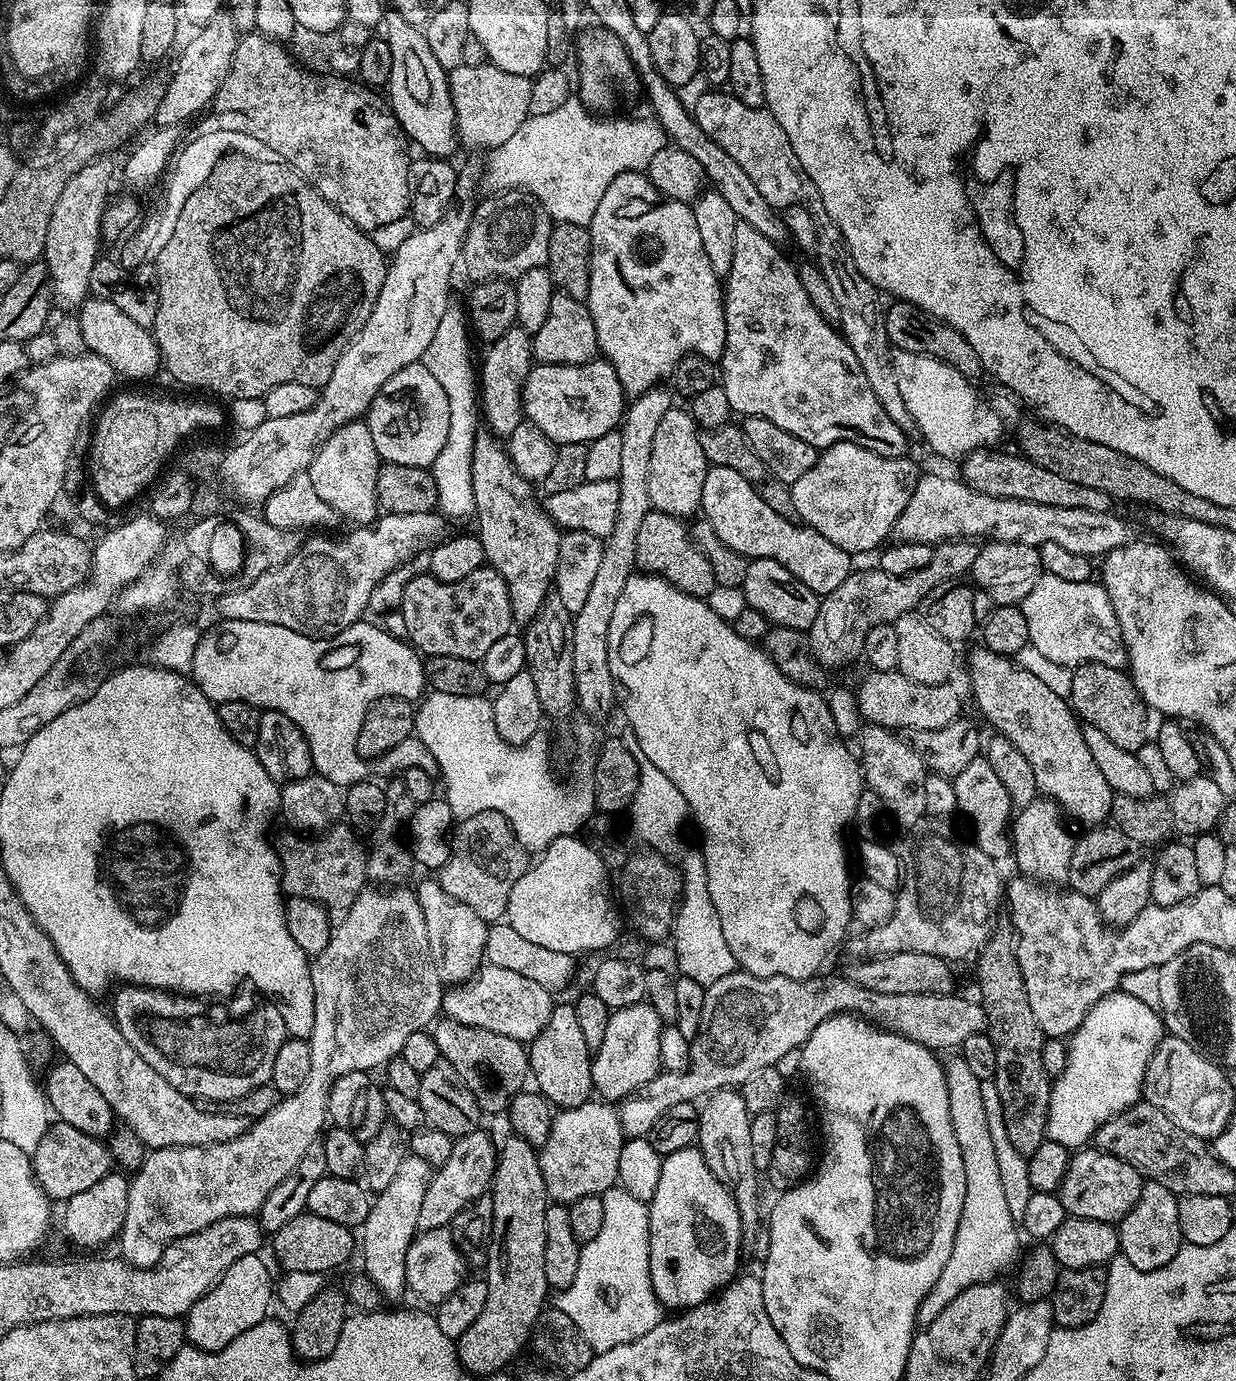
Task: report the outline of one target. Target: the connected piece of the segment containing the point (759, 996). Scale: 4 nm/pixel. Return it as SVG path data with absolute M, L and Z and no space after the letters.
M737 970L726 974L726 978L718 978L718 982L707 985L704 989L706 994L706 1002L702 1002L702 1022L698 1026L698 1034L691 1041L691 1064L687 1072L667 1072L661 1071L660 1075L646 1085L646 1091L643 1094L633 1094L618 1104L620 1113L620 1125L624 1131L625 1137L628 1138L644 1138L652 1131L654 1122L658 1122L658 1118L662 1118L662 1114L666 1114L666 1110L672 1109L679 1104L690 1104L699 1101L701 1098L707 1098L710 1093L717 1092L720 1088L736 1088L742 1086L746 1082L746 1078L750 1078L750 1074L758 1074L758 1070L766 1070L776 1065L778 1058L782 1058L782 1054L787 1054L795 1048L803 1048L804 1044L810 1038L810 1034L814 1034L814 1030L818 1030L818 1026L828 1016L838 1016L841 1014L855 1014L857 1017L863 1018L865 1021L871 1022L873 1025L879 1026L885 1032L896 1032L899 1036L910 1038L914 1042L918 1042L922 1046L933 1050L941 1050L940 1048L952 1048L948 1050L956 1050L964 1045L966 1038L970 1038L970 1034L978 1034L985 1031L988 1026L988 1019L984 1013L983 1003L979 999L967 1000L964 996L956 996L952 992L946 994L882 994L878 990L866 990L866 986L858 986L854 982L850 982L847 975L828 976L825 980L821 978L813 978L811 980L795 980L794 978L786 978L785 976L755 976L743 970Z

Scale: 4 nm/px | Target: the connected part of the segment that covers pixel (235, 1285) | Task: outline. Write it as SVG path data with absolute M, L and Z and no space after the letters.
M253 1254L238 1258L234 1266L230 1266L220 1275L215 1286L205 1296L198 1298L198 1302L194 1302L186 1317L186 1340L191 1347L201 1348L204 1352L222 1350L230 1346L230 1342L238 1338L238 1334L258 1326L269 1315L268 1307L271 1306L272 1300L274 1304L274 1276L272 1280L271 1274L268 1273L268 1264L262 1257L263 1255Z

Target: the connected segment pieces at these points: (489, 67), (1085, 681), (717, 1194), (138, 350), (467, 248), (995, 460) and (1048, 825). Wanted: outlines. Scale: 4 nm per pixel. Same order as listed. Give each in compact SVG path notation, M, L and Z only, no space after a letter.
M494 63L483 64L482 66L466 66L460 64L448 72L448 85L454 102L454 114L456 115L456 135L461 145L469 144L472 150L484 148L491 150L502 146L502 142L508 141L514 130L522 126L522 122L529 116L530 94L533 77L522 74L510 74L502 70Z
M1098 662L1077 664L1072 669L1070 694L1067 699L1072 711L1084 724L1094 726L1094 730L1102 730L1106 738L1110 738L1122 750L1137 752L1143 744L1149 743L1148 716L1150 709L1138 694L1131 675L1127 671L1110 666L1102 666Z
M693 1146L682 1150L674 1150L674 1154L663 1157L662 1174L658 1178L658 1190L654 1190L654 1198L648 1204L648 1217L650 1218L650 1280L654 1286L654 1294L660 1299L661 1305L665 1309L683 1310L698 1306L702 1302L711 1300L720 1289L725 1288L727 1284L736 1279L741 1271L740 1247L745 1247L746 1244L744 1231L742 1230L742 1218L738 1214L738 1206L734 1202L730 1190L726 1186L722 1186L722 1182L718 1182L714 1170L710 1170L710 1166L706 1164L706 1158L701 1154L699 1147Z
M89 298L80 305L78 319L82 328L82 338L87 351L100 356L112 367L113 373L129 376L132 380L144 380L152 376L161 367L160 352L156 349L156 339L149 329L138 326L136 322L126 318L118 306L105 300Z
M517 190L515 192L497 192L487 197L480 205L475 205L472 225L464 235L464 254L462 257L462 268L468 271L472 282L482 280L505 280L515 281L528 270L535 267L547 265L547 250L549 249L550 232L554 221L550 214L538 202L534 194Z
M981 450L969 452L963 457L964 473L962 479L969 488L987 496L998 498L1018 498L1026 502L1038 502L1042 506L1062 506L1074 510L1098 510L1107 512L1113 507L1112 497L1107 496L1102 490L1090 490L1090 486L1078 486L1078 482L1069 482L1059 474L1050 470L1042 470L1025 456L1013 454L1007 456L1001 450Z
M1040 794L1030 806L1019 809L1010 824L1012 856L1023 875L1045 885L1056 886L1068 879L1070 854L1074 854L1076 840L1064 829L1065 817L1055 800Z

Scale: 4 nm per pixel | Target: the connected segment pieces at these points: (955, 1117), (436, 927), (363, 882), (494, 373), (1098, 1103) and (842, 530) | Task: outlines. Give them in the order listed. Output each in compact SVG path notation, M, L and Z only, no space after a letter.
M963 1055L949 1056L952 1057L946 1060L944 1073L946 1090L950 1090L950 1126L954 1126L954 1138L958 1138L958 1150L962 1150L962 1162L966 1166L966 1198L962 1202L962 1218L958 1218L958 1234L954 1234L954 1250L950 1250L950 1258L946 1266L942 1266L942 1274L938 1274L938 1282L930 1286L930 1294L926 1294L918 1306L916 1323L920 1326L942 1314L942 1302L946 1296L955 1296L950 1290L960 1282L968 1266L992 1264L992 1273L999 1277L1004 1267L1017 1259L1018 1221L1010 1214L1002 1178L998 1175L998 1154L994 1154L994 1138L990 1138L990 1122L982 1103L982 1081L974 1078Z
M439 879L424 880L415 885L418 906L422 906L422 918L426 918L426 938L430 938L430 950L440 979L448 986L459 986L472 979L485 963L486 938L489 921L478 918L466 902L450 898L442 890Z
M337 822L319 834L297 834L292 830L285 833L274 844L280 856L281 889L288 896L301 896L318 902L333 918L346 915L369 883L369 849L360 845L361 837L344 822Z
M513 326L510 330L506 330L506 334L502 334L502 338L491 341L485 348L488 349L484 352L484 361L481 364L479 361L478 364L478 408L482 413L483 423L484 420L488 423L485 424L487 431L494 436L506 438L514 434L514 430L518 430L520 424L525 423L522 390L534 363L532 337L524 328Z
M1117 990L1100 999L1088 1011L1086 1018L1082 1018L1082 1022L1067 1041L1068 1057L1064 1060L1064 1069L1061 1070L1060 1077L1052 1080L1047 1139L1058 1142L1069 1150L1079 1150L1095 1137L1096 1131L1107 1120L1122 1114L1130 1106L1141 1103L1150 1058L1154 1058L1154 1050L1158 1050L1165 1035L1166 1029L1160 1012L1139 998Z
M854 442L831 444L817 455L814 466L810 466L810 470L806 470L806 474L802 474L798 482L791 484L794 510L798 510L800 520L807 527L822 534L822 538L830 538L834 546L846 550L849 554L872 551L875 553L893 535L898 518L902 510L906 510L906 502L910 502L916 486L916 464L908 459L882 458L874 454L874 450L854 446Z

